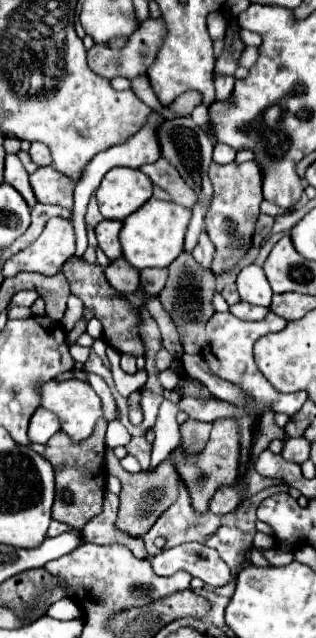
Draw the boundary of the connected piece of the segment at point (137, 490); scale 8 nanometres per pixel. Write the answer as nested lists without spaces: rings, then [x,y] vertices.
[[[106,450],[106,472],[116,476],[122,482],[122,492],[120,492],[120,510],[118,510],[118,518],[116,518],[116,528],[132,538],[140,538],[144,536],[154,522],[160,518],[160,514],[172,506],[172,502],[176,502],[176,494],[178,494],[178,472],[174,462],[168,458],[164,460],[154,472],[140,472],[140,474],[128,474],[122,466],[120,460],[116,458],[116,454],[112,450]]]

